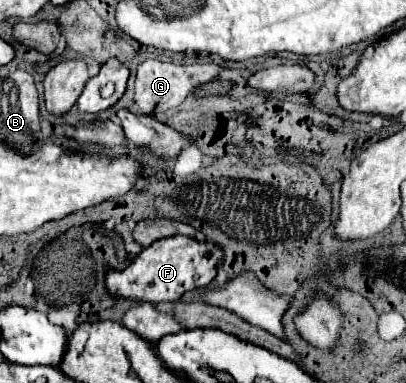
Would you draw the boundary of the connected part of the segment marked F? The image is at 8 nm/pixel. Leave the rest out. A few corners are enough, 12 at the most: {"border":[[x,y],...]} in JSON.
{"border":[[170,236],[124,270],[104,270],[114,298],[176,302],[216,278],[222,250]]}

